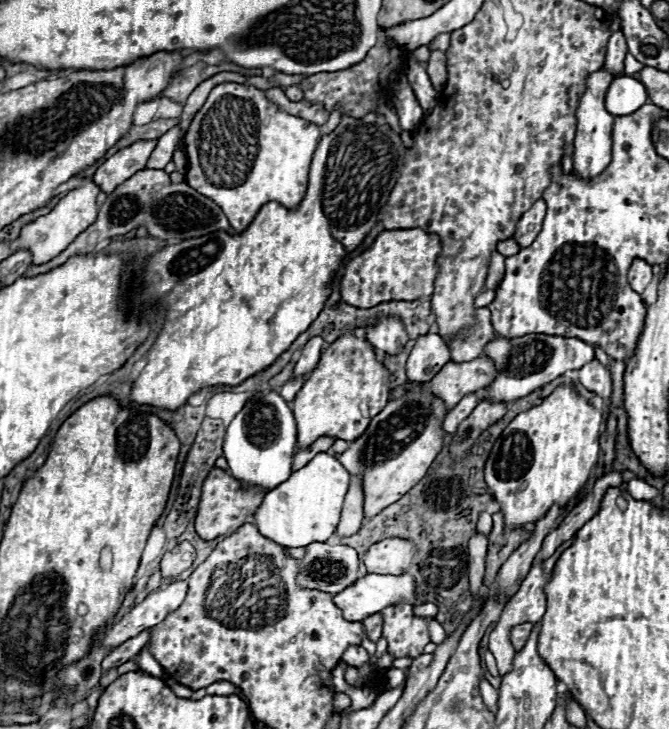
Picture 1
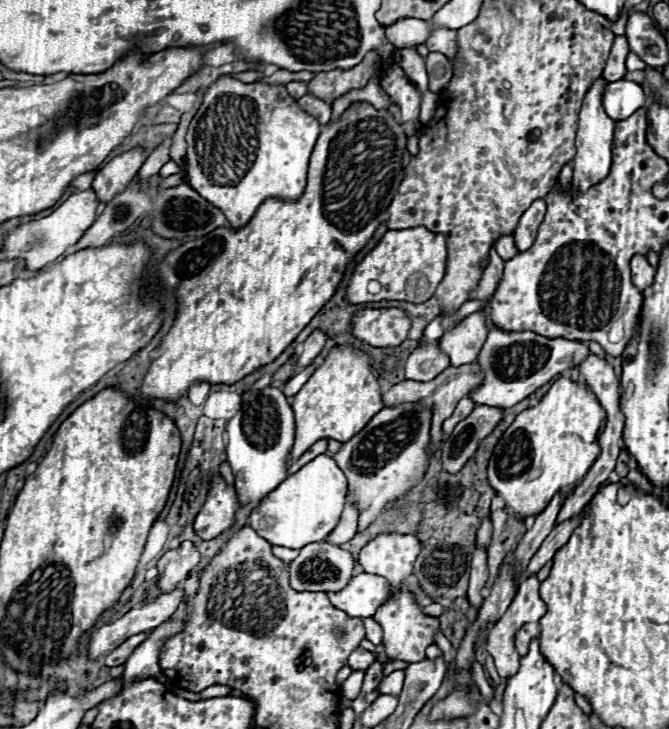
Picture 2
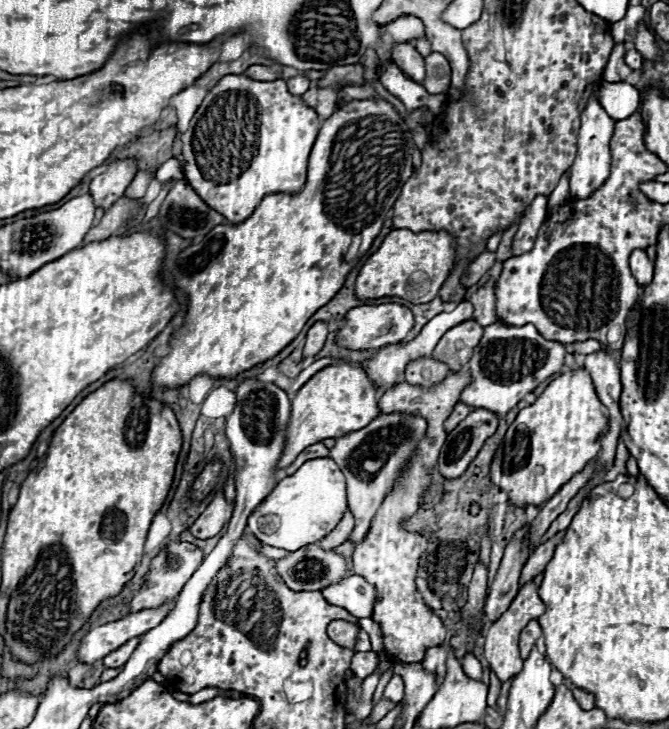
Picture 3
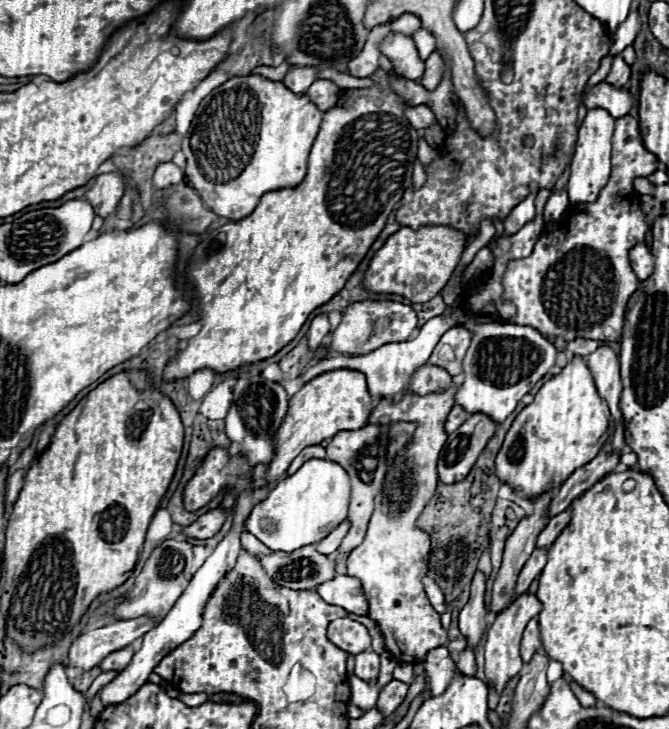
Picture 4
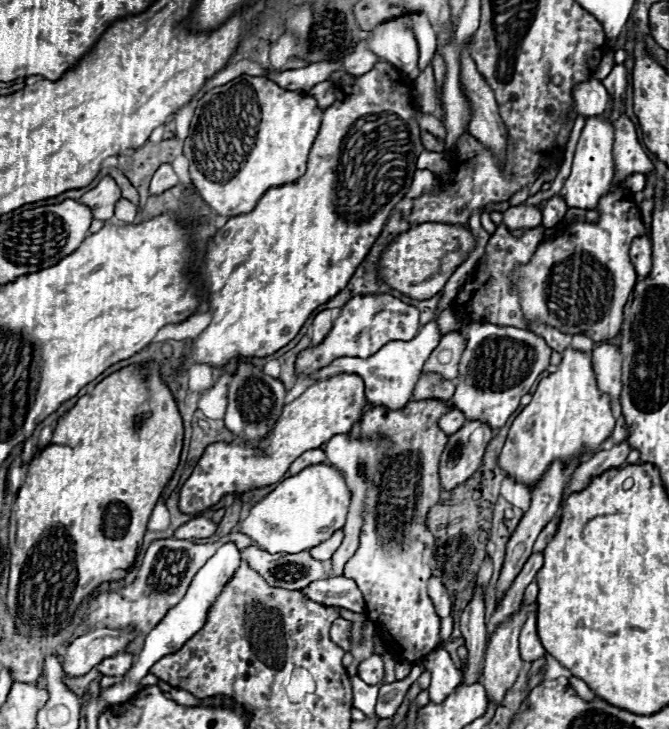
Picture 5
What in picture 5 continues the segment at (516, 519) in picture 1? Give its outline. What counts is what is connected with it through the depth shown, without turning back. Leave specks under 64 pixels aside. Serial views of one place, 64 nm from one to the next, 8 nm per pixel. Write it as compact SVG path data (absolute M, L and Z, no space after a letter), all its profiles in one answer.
M568 346L562 352L562 362L556 366L556 372L540 380L532 402L512 422L498 458L500 468L518 482L534 486L554 460L568 462L582 454L594 454L602 440L612 434L614 422L612 398L598 390L592 354Z

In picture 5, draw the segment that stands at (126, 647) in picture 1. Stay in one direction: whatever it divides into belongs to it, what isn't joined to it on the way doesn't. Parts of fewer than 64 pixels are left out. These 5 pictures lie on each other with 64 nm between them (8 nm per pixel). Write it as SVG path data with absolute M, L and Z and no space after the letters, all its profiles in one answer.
M116 654L116 656L100 662L100 666L96 666L96 670L102 676L124 676L132 668L132 662L134 662L132 654Z

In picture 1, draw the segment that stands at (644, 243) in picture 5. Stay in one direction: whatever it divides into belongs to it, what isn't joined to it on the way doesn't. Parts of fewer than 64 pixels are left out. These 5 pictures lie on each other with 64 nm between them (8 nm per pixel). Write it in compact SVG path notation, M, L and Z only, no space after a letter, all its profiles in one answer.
M636 258L632 262L632 268L628 272L628 280L630 280L630 286L636 290L636 292L644 292L646 286L650 284L652 280L652 266L646 262L646 260L640 260Z

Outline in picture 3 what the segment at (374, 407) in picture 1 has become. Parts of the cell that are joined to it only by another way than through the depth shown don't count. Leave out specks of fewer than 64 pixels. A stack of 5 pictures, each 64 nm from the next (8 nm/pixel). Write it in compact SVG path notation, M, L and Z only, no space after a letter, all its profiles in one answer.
M340 362L326 366L318 374L314 374L292 398L292 412L286 426L286 444L282 456L276 464L276 470L288 468L294 458L308 446L318 444L326 438L338 438L340 434L348 434L352 430L360 430L368 426L378 416L376 390L368 380L364 368Z

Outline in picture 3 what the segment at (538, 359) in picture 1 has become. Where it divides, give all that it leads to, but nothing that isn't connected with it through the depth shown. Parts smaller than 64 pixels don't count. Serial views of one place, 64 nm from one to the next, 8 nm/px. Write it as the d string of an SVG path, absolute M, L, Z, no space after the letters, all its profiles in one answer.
M500 322L490 324L484 328L484 334L468 360L472 380L462 390L460 402L464 402L474 410L476 408L492 410L498 418L502 418L540 382L556 374L562 368L564 356L566 356L564 344L542 338L532 324L526 326L506 326Z

